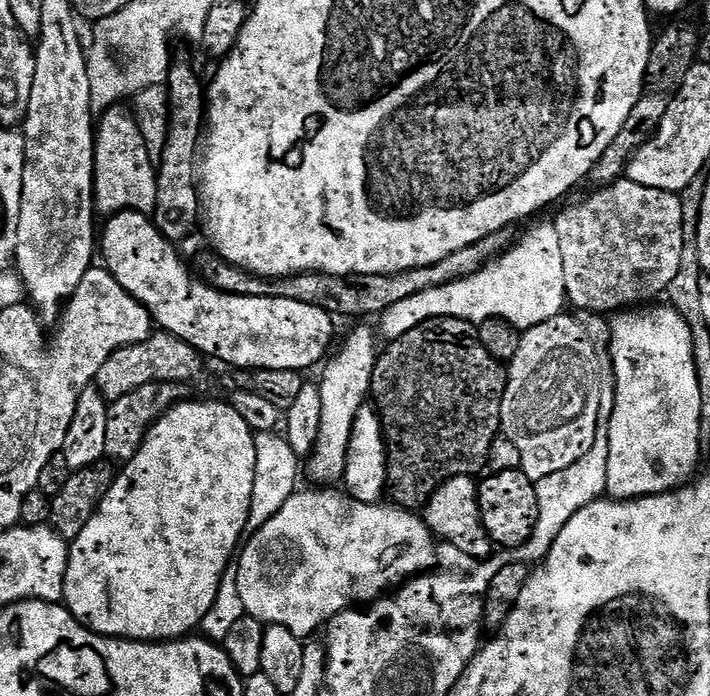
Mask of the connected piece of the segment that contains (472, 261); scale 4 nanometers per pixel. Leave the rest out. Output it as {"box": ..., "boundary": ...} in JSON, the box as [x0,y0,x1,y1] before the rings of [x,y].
{"box":[194,228,514,318],"boundary":[[[503,228],[501,232],[490,234],[474,246],[466,246],[446,258],[442,262],[434,262],[430,266],[422,266],[414,270],[406,270],[398,274],[362,274],[361,276],[335,276],[321,272],[303,272],[297,276],[283,276],[277,280],[269,280],[267,276],[255,276],[245,268],[239,268],[223,260],[215,251],[200,252],[196,256],[194,268],[197,273],[220,292],[229,292],[239,296],[254,298],[290,298],[290,302],[306,302],[306,306],[322,306],[322,310],[340,316],[373,316],[379,318],[390,306],[403,302],[405,298],[414,298],[414,294],[422,294],[422,290],[434,290],[438,286],[446,286],[455,280],[473,276],[485,264],[492,263],[497,256],[508,251],[514,243],[512,228]]]}

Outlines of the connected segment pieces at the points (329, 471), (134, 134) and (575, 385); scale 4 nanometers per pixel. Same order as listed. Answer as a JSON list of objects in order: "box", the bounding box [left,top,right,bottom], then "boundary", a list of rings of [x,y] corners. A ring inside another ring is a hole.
[{"box":[306,328,378,486],"boundary":[[[368,328],[354,329],[345,338],[340,353],[336,357],[333,355],[323,365],[324,377],[319,377],[318,380],[322,394],[322,427],[314,450],[306,457],[308,476],[316,483],[313,485],[336,486],[343,481],[346,474],[346,458],[350,450],[350,434],[354,430],[354,418],[358,418],[358,410],[365,407],[372,390],[372,375],[378,355],[377,333],[373,332]]]},{"box":[94,106,157,217],"boundary":[[[124,106],[108,109],[99,117],[96,128],[96,187],[94,199],[97,213],[105,217],[117,212],[156,211],[157,165],[148,153],[148,143],[136,125],[136,117]]]},{"box":[500,314,602,482],"boundary":[[[561,314],[550,318],[550,322],[542,322],[541,325],[536,325],[533,328],[525,331],[521,335],[518,352],[514,354],[512,360],[507,365],[508,369],[508,385],[504,391],[502,398],[502,414],[500,415],[500,430],[501,433],[514,442],[518,446],[518,451],[521,454],[520,471],[525,472],[533,482],[546,478],[546,474],[558,474],[558,470],[566,470],[566,466],[570,466],[574,462],[578,462],[578,458],[582,458],[590,450],[590,446],[594,446],[594,438],[598,430],[598,408],[599,408],[599,390],[600,390],[600,370],[602,361],[599,360],[598,349],[588,339],[585,325],[580,320],[576,321],[569,314]]]}]

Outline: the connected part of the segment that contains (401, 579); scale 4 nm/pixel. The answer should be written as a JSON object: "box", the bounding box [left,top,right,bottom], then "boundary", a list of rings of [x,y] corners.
{"box":[234,490,438,641],"boundary":[[[296,490],[289,500],[261,529],[251,533],[247,537],[246,543],[239,549],[238,563],[234,568],[234,575],[237,578],[238,595],[242,598],[242,606],[245,613],[254,618],[258,618],[267,625],[277,624],[284,626],[297,639],[307,641],[316,631],[323,629],[328,621],[332,620],[339,612],[347,612],[357,606],[367,606],[401,587],[413,576],[419,576],[435,569],[438,564],[438,540],[433,535],[431,529],[424,523],[423,519],[415,511],[405,510],[399,506],[389,506],[387,503],[367,504],[358,502],[354,497],[348,495],[344,490],[312,490],[316,492],[302,492]]]}

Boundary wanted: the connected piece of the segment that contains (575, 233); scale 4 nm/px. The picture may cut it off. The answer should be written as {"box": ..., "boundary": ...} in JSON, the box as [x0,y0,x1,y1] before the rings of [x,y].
{"box":[554,178,683,314],"boundary":[[[621,178],[613,180],[611,184],[601,187],[600,192],[585,198],[581,204],[576,204],[573,208],[568,208],[560,217],[554,220],[558,230],[558,243],[562,245],[562,270],[566,274],[566,290],[568,291],[566,300],[569,305],[581,308],[584,314],[615,314],[629,306],[640,306],[645,302],[652,302],[655,296],[663,297],[667,293],[668,287],[678,275],[679,267],[682,266],[683,248],[683,202],[681,197],[674,192],[666,190],[654,190],[646,186],[638,186],[638,182]]]}

